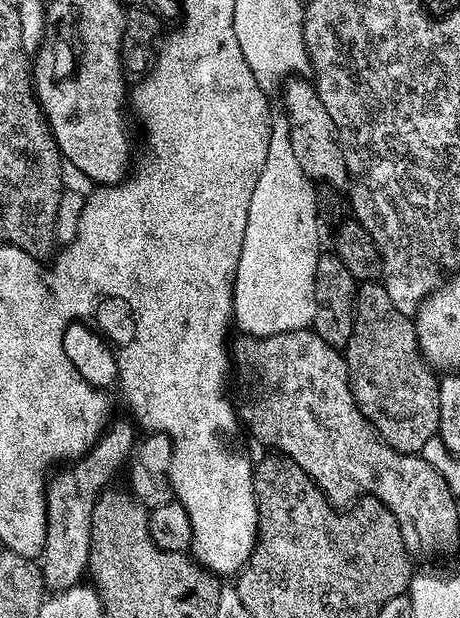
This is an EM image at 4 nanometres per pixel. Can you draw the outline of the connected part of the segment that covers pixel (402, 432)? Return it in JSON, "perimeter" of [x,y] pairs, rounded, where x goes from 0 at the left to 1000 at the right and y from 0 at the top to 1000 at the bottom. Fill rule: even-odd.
{"perimeter":[[[783,458],[772,474],[767,540],[750,565],[772,655],[846,723],[911,735],[954,697],[954,615],[917,574],[893,576],[902,561],[900,523],[846,489],[830,458]]]}

